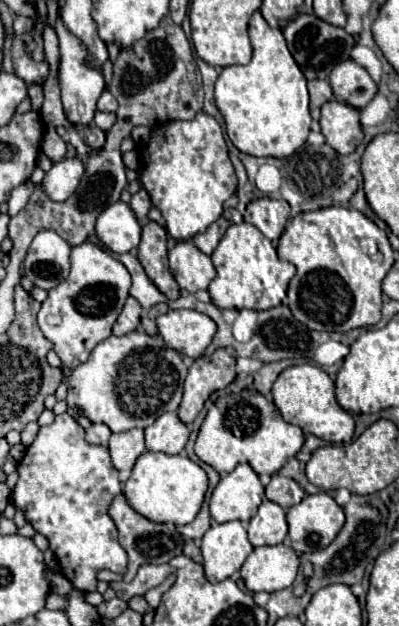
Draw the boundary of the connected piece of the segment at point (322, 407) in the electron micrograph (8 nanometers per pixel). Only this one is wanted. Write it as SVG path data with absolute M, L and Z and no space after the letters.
M299 364L285 368L273 384L275 406L285 422L299 426L305 435L315 434L321 440L335 444L349 444L355 432L355 420L335 400L335 384L325 370L313 364Z

